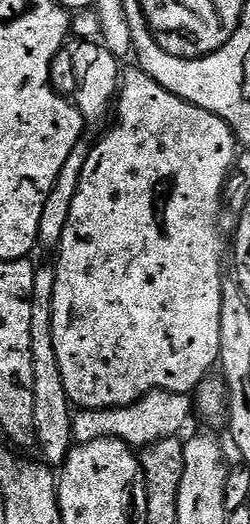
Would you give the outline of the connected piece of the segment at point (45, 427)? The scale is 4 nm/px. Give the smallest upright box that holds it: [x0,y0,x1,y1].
[31,265,73,468]

